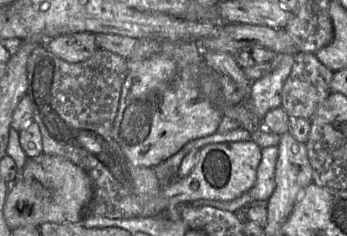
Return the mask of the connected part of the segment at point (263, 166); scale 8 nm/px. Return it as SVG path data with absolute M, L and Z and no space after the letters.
M269 146L262 148L260 164L257 168L255 184L247 192L230 201L217 201L201 199L190 203L194 206L209 206L230 212L238 213L253 201L267 202L272 196L275 183L275 168L278 158L278 147Z

